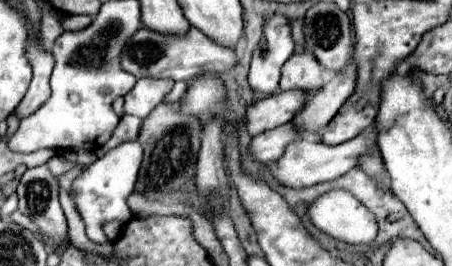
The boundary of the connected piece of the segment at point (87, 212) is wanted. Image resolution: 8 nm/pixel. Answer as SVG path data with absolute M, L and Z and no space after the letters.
M123 142L117 148L109 150L103 158L93 162L89 168L83 168L83 172L73 182L75 204L77 204L77 210L79 210L85 226L87 226L87 238L91 242L111 244L109 238L103 234L101 226L109 220L121 220L121 222L131 220L133 214L131 214L125 200L133 192L133 186L137 182L141 158L143 158L143 150L141 150L139 142Z

